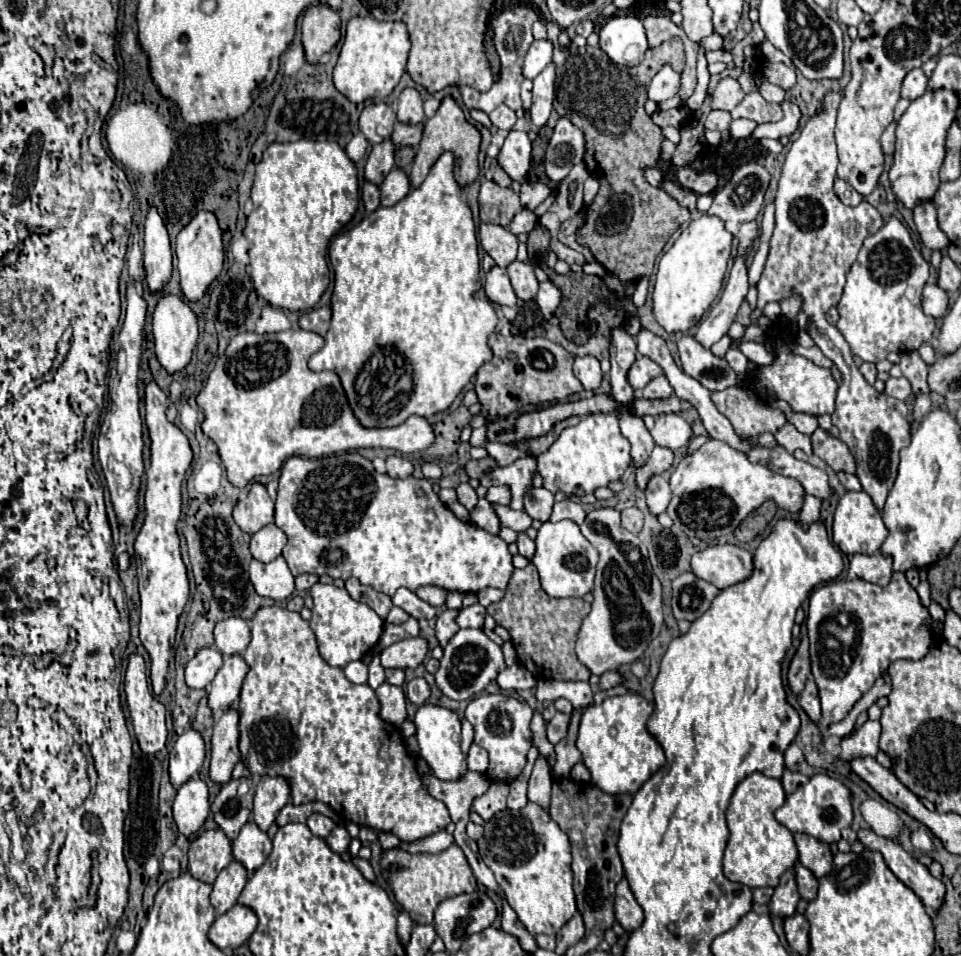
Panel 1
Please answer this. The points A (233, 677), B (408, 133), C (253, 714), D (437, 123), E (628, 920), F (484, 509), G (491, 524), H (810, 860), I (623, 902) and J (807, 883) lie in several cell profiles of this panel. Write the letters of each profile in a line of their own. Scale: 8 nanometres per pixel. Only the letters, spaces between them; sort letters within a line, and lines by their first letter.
A
B
C
D
E I
F G
H
J

